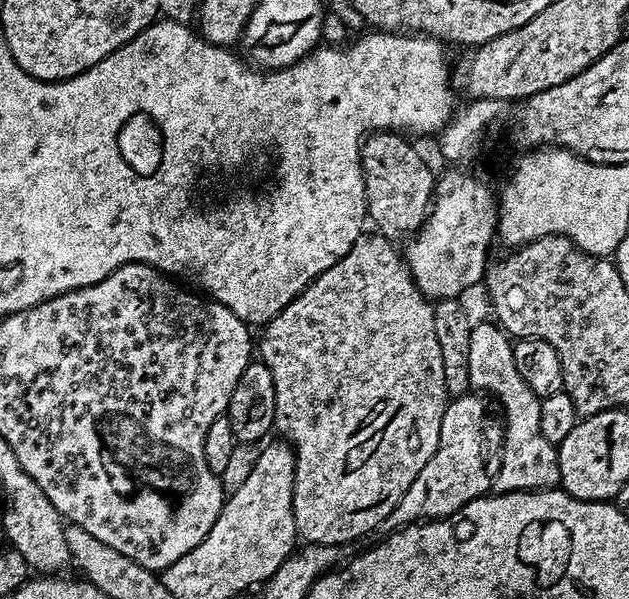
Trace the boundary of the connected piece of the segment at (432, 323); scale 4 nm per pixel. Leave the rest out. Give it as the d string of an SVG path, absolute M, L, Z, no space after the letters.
M377 232L359 234L356 244L348 248L348 256L336 260L332 268L316 276L271 322L265 323L262 339L257 339L256 350L260 360L272 372L272 384L276 388L274 430L294 451L294 487L292 488L292 512L298 529L297 537L303 543L316 546L341 546L354 542L365 534L381 527L394 511L396 504L412 488L412 480L420 476L420 468L428 464L436 444L440 440L440 420L444 420L448 395L444 388L444 360L440 360L440 343L436 341L436 320L431 299L425 298L410 275L401 249L393 241Z

